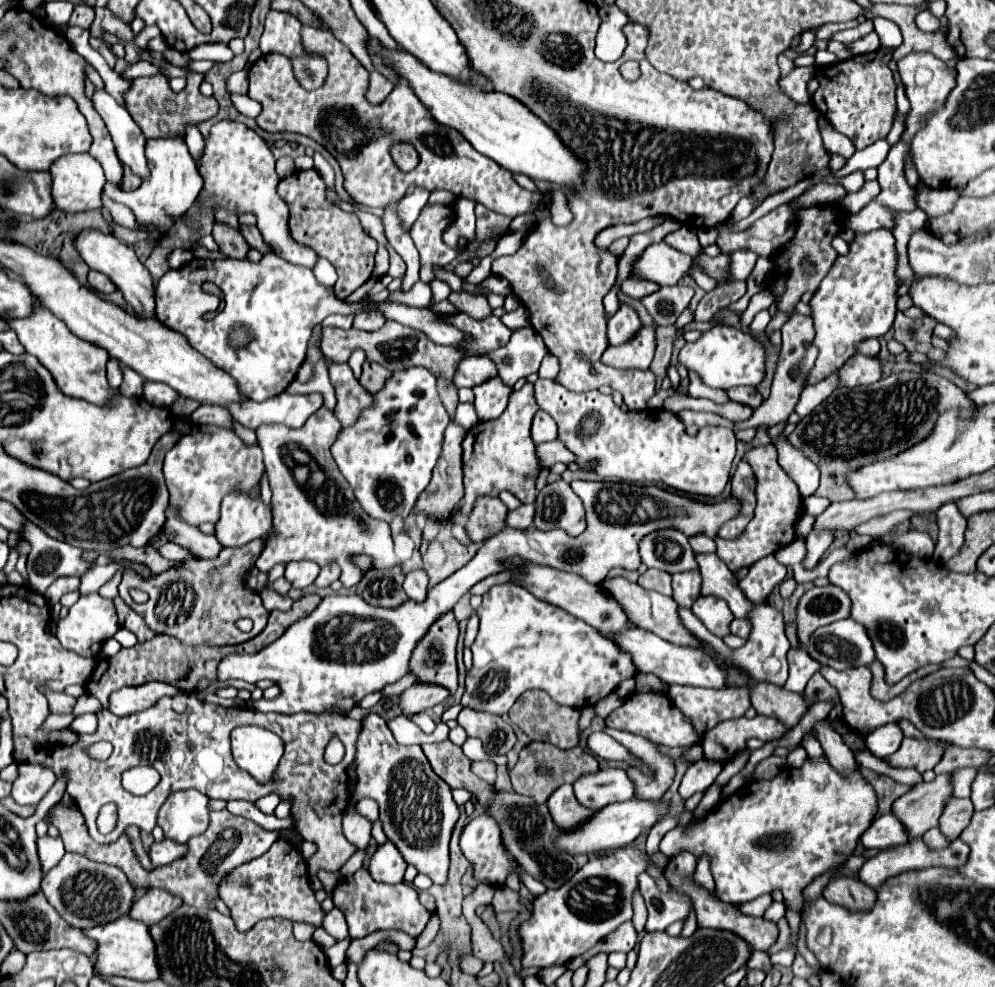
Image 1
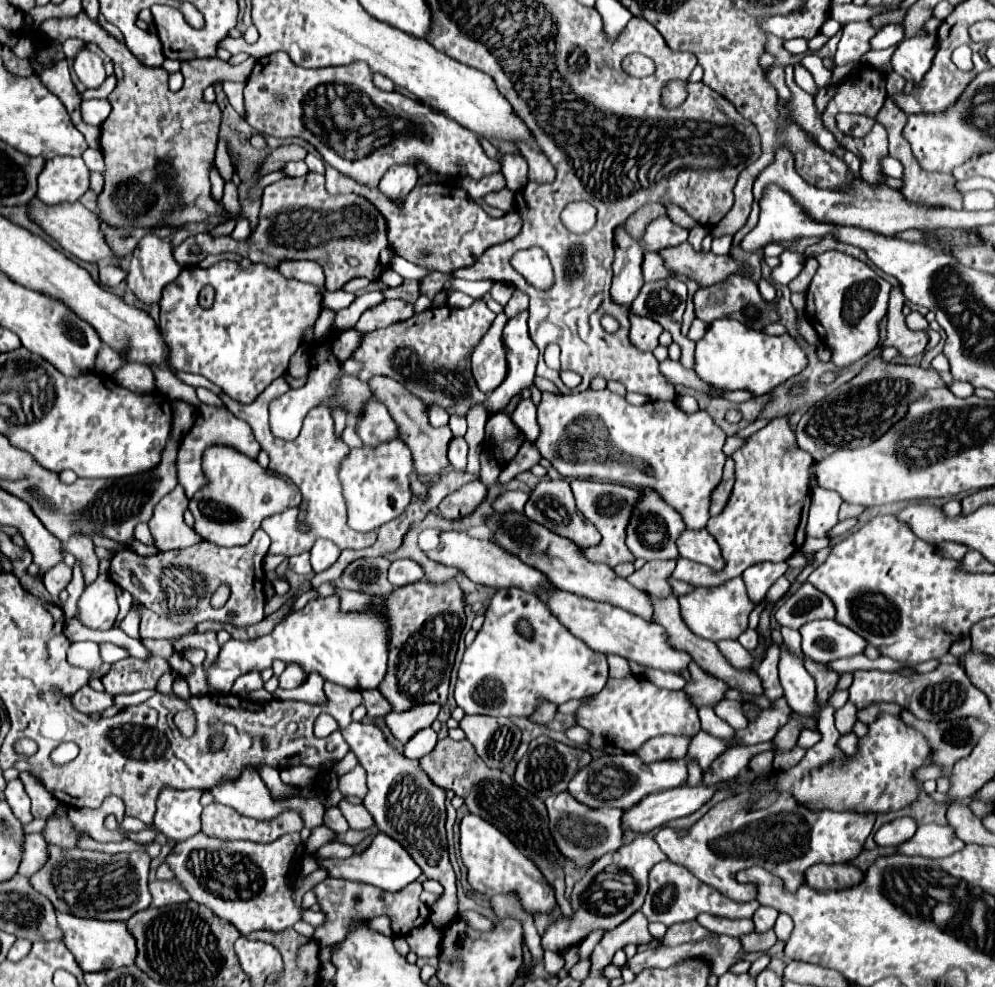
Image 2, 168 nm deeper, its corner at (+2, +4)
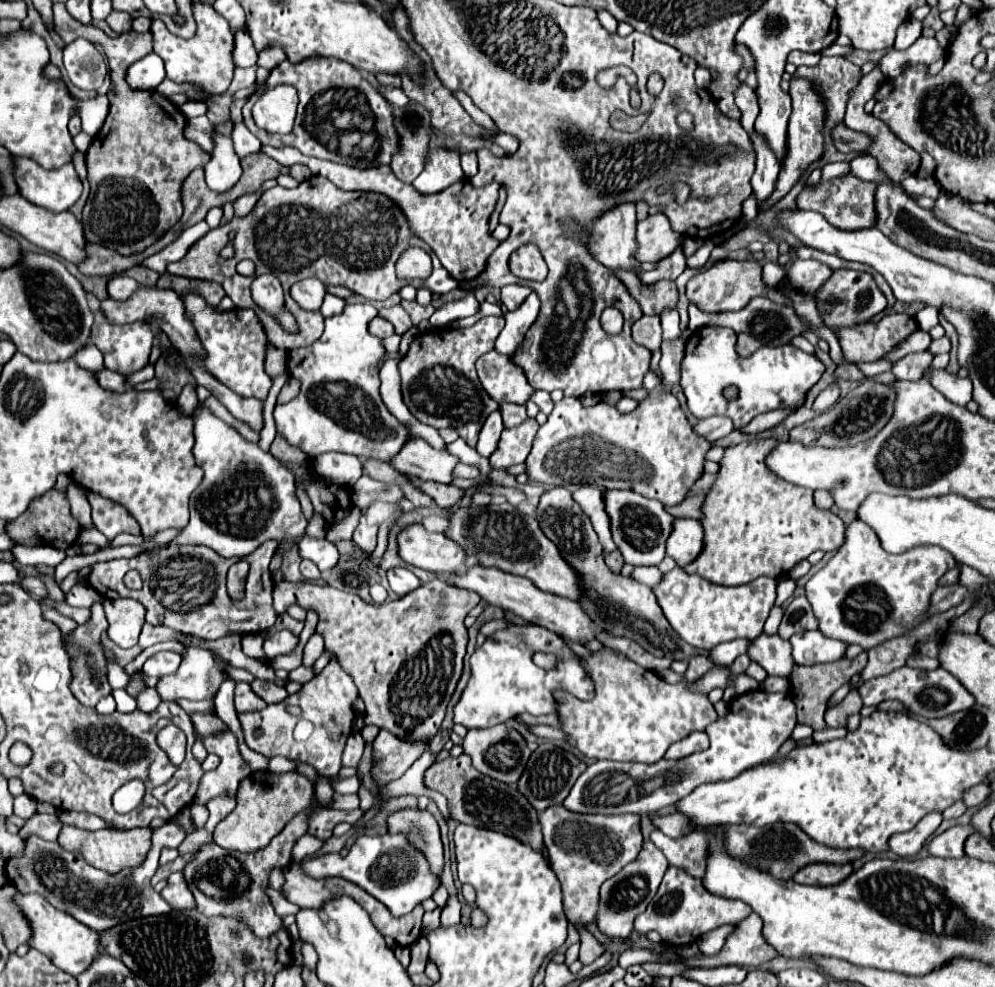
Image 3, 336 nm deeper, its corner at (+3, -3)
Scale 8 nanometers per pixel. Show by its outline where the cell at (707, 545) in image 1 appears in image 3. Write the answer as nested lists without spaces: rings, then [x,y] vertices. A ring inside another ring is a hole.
[[[660,387],[650,391],[646,401],[640,401],[638,407],[630,413],[620,413],[614,405],[606,401],[596,403],[594,407],[584,407],[574,397],[564,397],[554,405],[554,411],[548,415],[548,421],[540,425],[532,451],[526,459],[528,477],[548,485],[568,485],[568,483],[588,483],[600,489],[632,489],[644,497],[660,501],[664,507],[674,507],[686,499],[690,487],[704,473],[706,453],[712,443],[702,439],[690,425],[688,417],[680,409],[678,399],[672,393],[662,393]]]

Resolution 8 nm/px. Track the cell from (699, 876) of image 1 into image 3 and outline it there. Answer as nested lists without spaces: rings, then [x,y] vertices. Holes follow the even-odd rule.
[[[668,867],[656,897],[652,899],[648,909],[636,917],[634,929],[644,935],[648,931],[658,931],[664,943],[668,943],[672,947],[680,947],[680,945],[696,941],[702,933],[708,933],[720,925],[726,925],[726,923],[738,925],[750,913],[752,913],[752,907],[748,903],[738,901],[738,899],[718,897],[718,895],[706,891],[706,887],[702,887],[700,879],[694,879],[686,871],[680,871],[676,867]]]

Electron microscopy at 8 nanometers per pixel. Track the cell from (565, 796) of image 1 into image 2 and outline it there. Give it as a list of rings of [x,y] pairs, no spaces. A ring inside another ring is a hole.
[[[569,792],[549,796],[545,800],[545,806],[549,810],[549,830],[551,836],[563,852],[567,860],[571,860],[577,868],[589,870],[601,856],[609,852],[617,852],[623,846],[623,810],[617,808],[589,808],[577,800]]]

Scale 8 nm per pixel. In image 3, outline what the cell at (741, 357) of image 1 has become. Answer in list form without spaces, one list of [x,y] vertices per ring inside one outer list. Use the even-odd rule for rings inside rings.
[[[702,327],[702,329],[694,331],[694,333],[690,335],[690,339],[686,341],[686,357],[682,359],[682,379],[680,379],[680,387],[684,389],[684,395],[686,395],[686,399],[688,399],[688,409],[690,409],[692,415],[696,415],[698,419],[706,419],[706,417],[712,417],[712,415],[726,415],[726,417],[730,417],[730,419],[734,421],[734,427],[740,429],[740,427],[748,425],[756,415],[766,413],[766,411],[772,411],[772,409],[778,409],[780,405],[782,405],[782,407],[788,407],[788,405],[802,405],[802,403],[804,403],[804,397],[806,397],[806,391],[808,391],[808,389],[810,389],[810,387],[822,377],[822,373],[824,373],[824,365],[822,365],[822,361],[820,361],[816,355],[804,353],[804,351],[800,351],[800,349],[794,347],[794,345],[760,347],[756,353],[752,353],[752,355],[748,355],[748,357],[740,357],[738,351],[736,351],[736,333],[734,333],[732,329],[728,329],[728,327]],[[728,385],[736,385],[736,387],[740,389],[740,395],[738,395],[736,401],[726,401],[726,399],[724,399],[722,391],[724,391],[724,387],[728,387]]]

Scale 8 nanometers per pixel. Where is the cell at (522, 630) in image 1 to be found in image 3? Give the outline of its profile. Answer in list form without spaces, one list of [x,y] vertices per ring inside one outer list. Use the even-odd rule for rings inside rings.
[[[508,621],[506,629],[492,633],[480,647],[476,647],[468,663],[470,679],[462,691],[462,699],[454,707],[454,723],[462,723],[468,729],[506,723],[522,713],[530,713],[534,717],[556,713],[558,701],[554,699],[554,691],[558,689],[568,691],[582,701],[594,697],[594,683],[582,667],[580,657],[562,641],[562,637],[538,625],[516,625]],[[534,651],[554,653],[558,657],[554,669],[546,671],[536,667],[530,659]]]

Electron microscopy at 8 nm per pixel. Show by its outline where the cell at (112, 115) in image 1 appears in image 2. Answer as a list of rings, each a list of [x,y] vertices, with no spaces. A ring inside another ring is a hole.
[[[87,46],[77,52],[77,56],[73,60],[73,70],[87,88],[97,88],[107,78],[103,60],[99,58],[99,54],[91,52]]]

